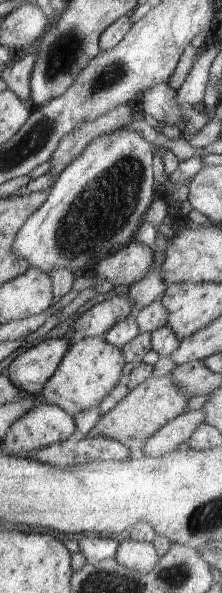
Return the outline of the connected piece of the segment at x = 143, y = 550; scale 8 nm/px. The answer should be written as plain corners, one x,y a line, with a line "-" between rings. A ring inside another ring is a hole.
126,536
119,539
119,552
115,559
133,572
147,574
159,560
152,543
129,540

